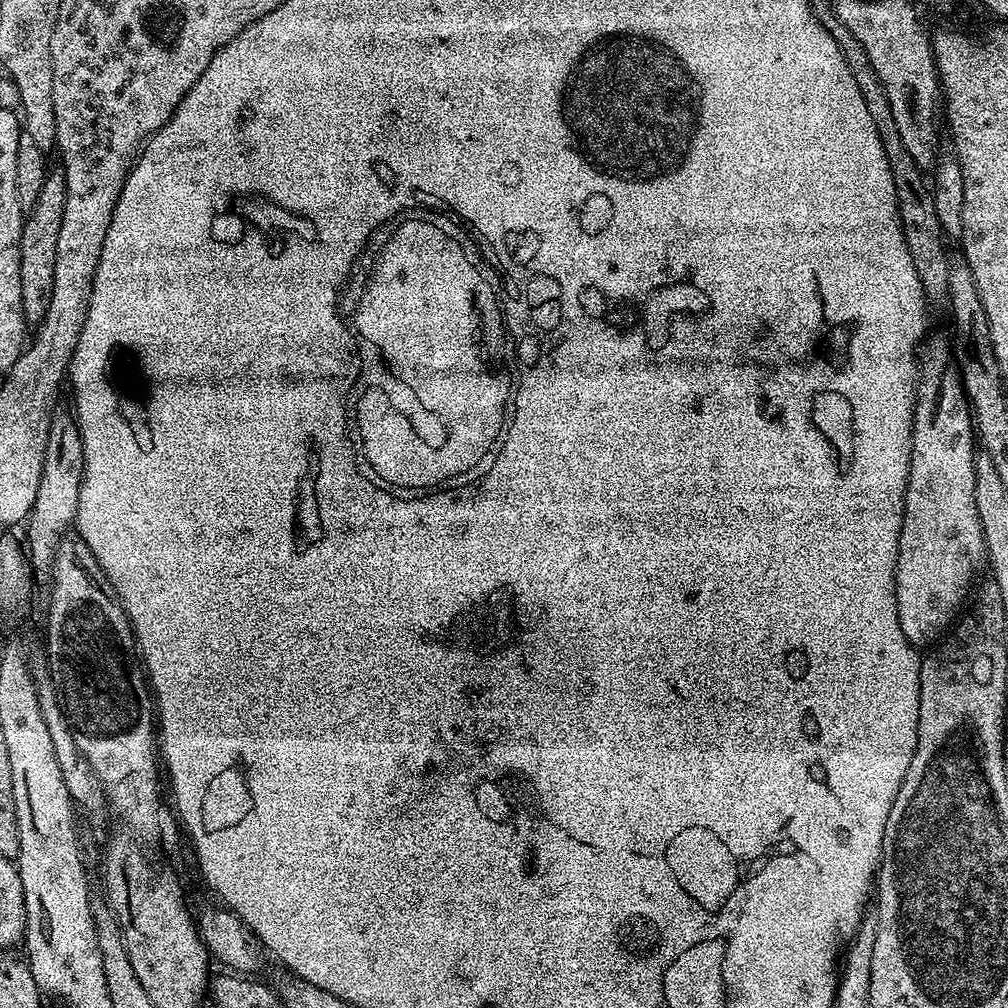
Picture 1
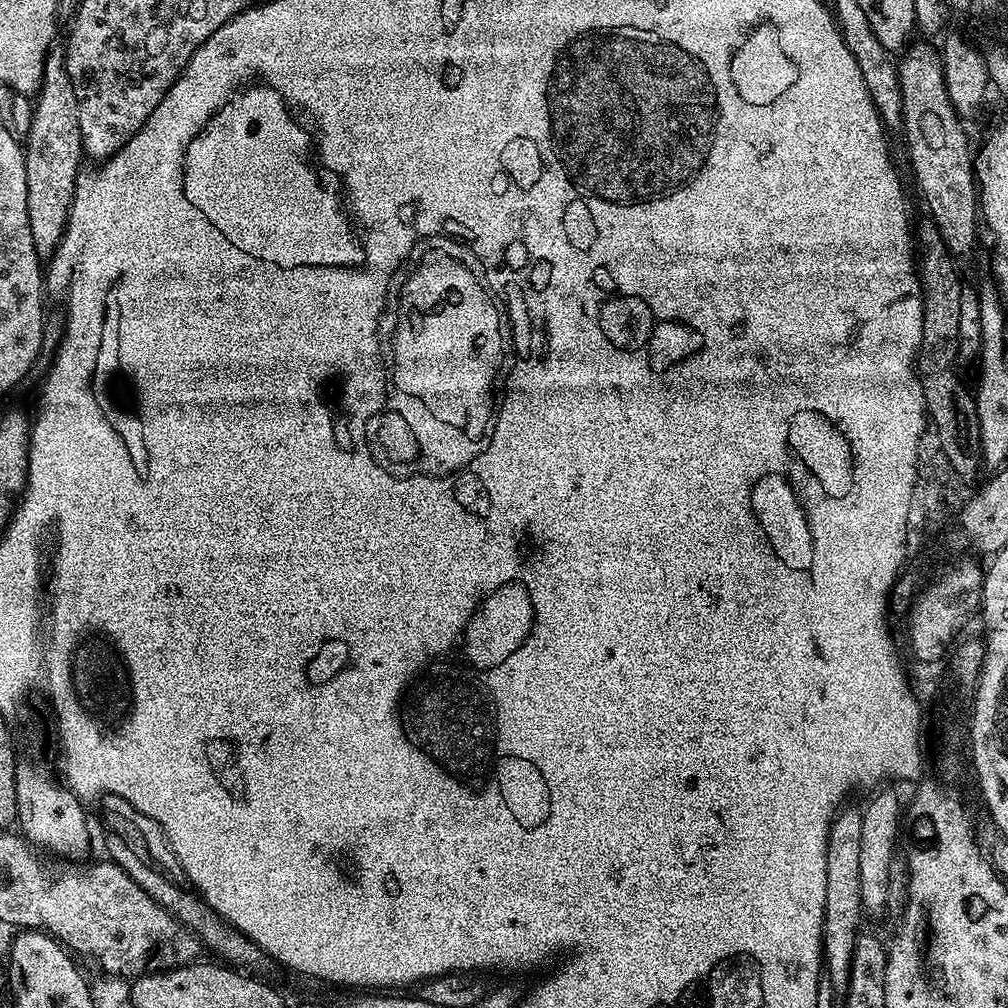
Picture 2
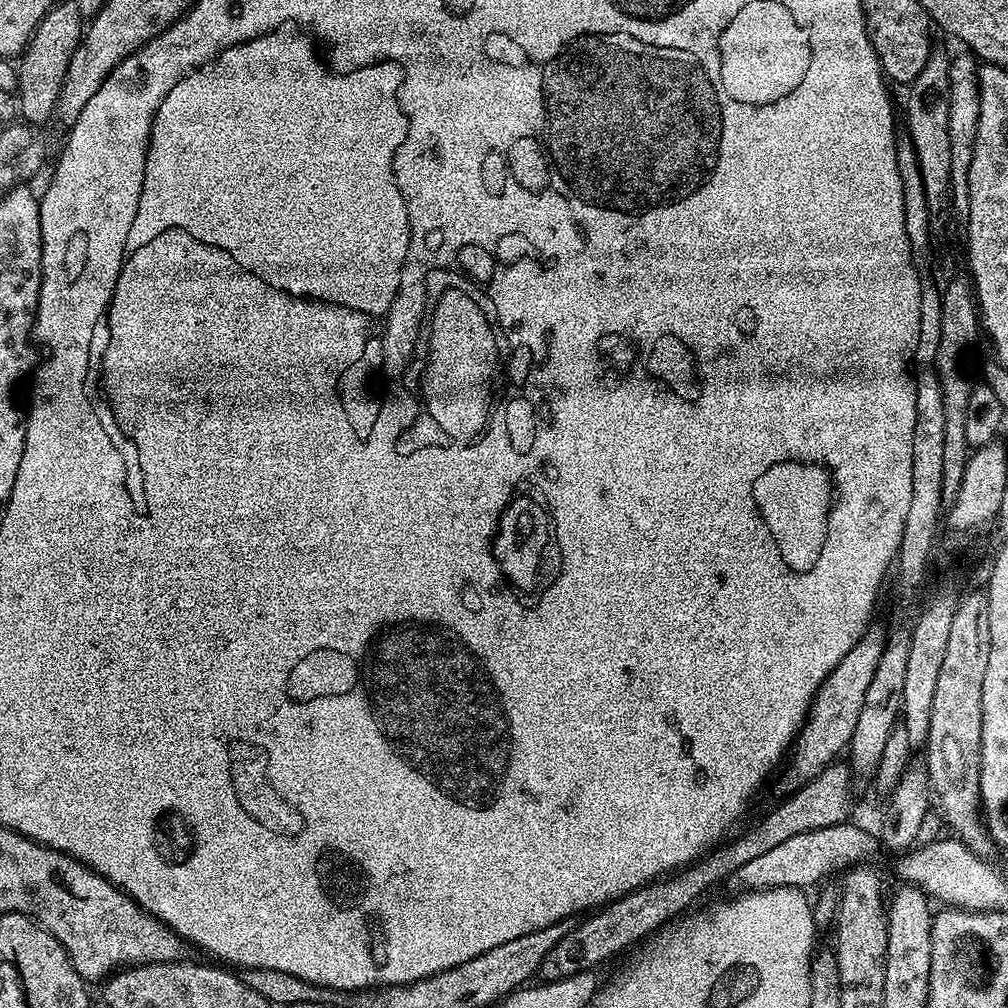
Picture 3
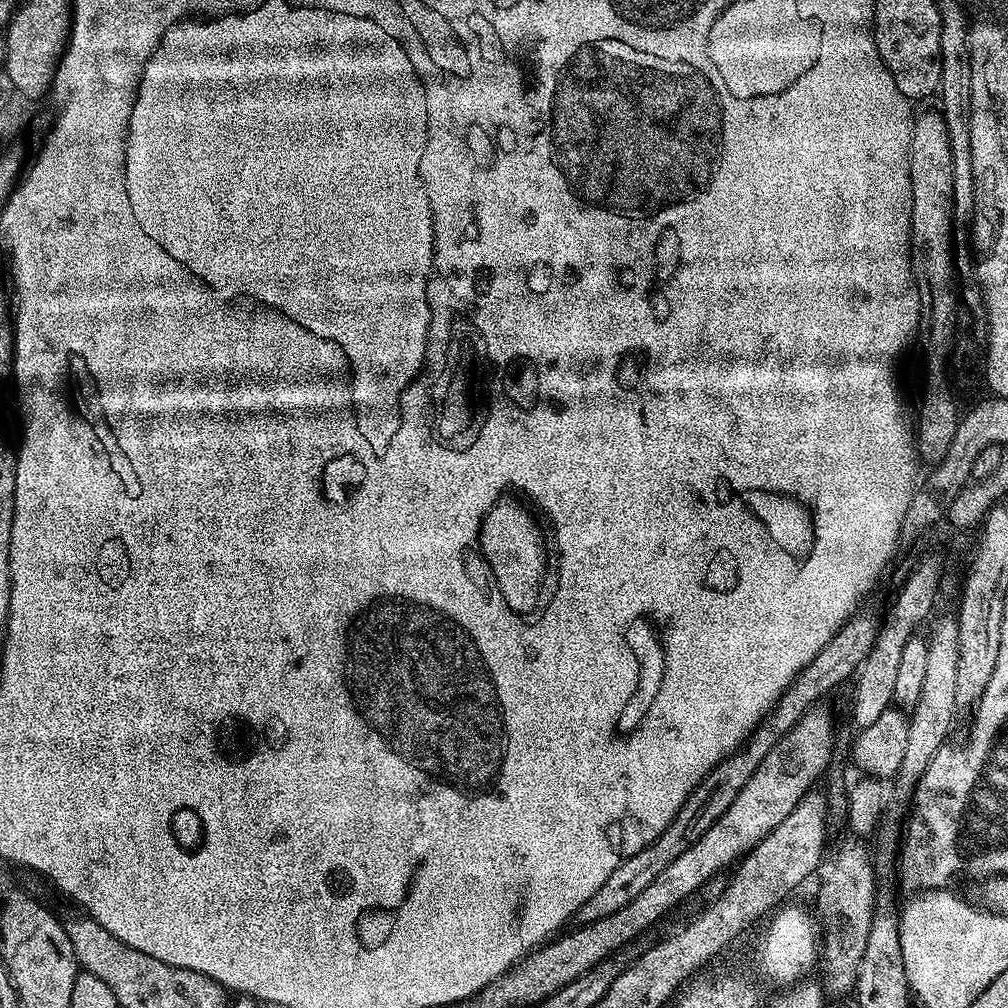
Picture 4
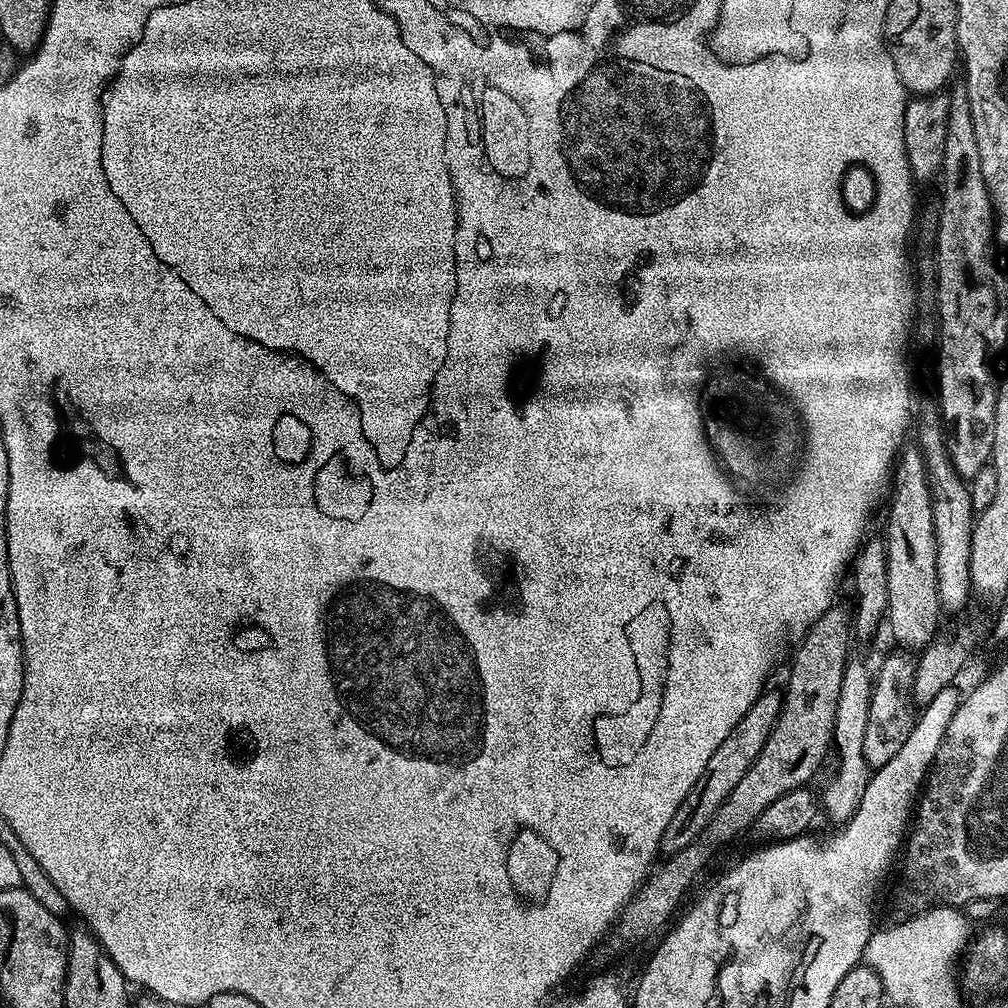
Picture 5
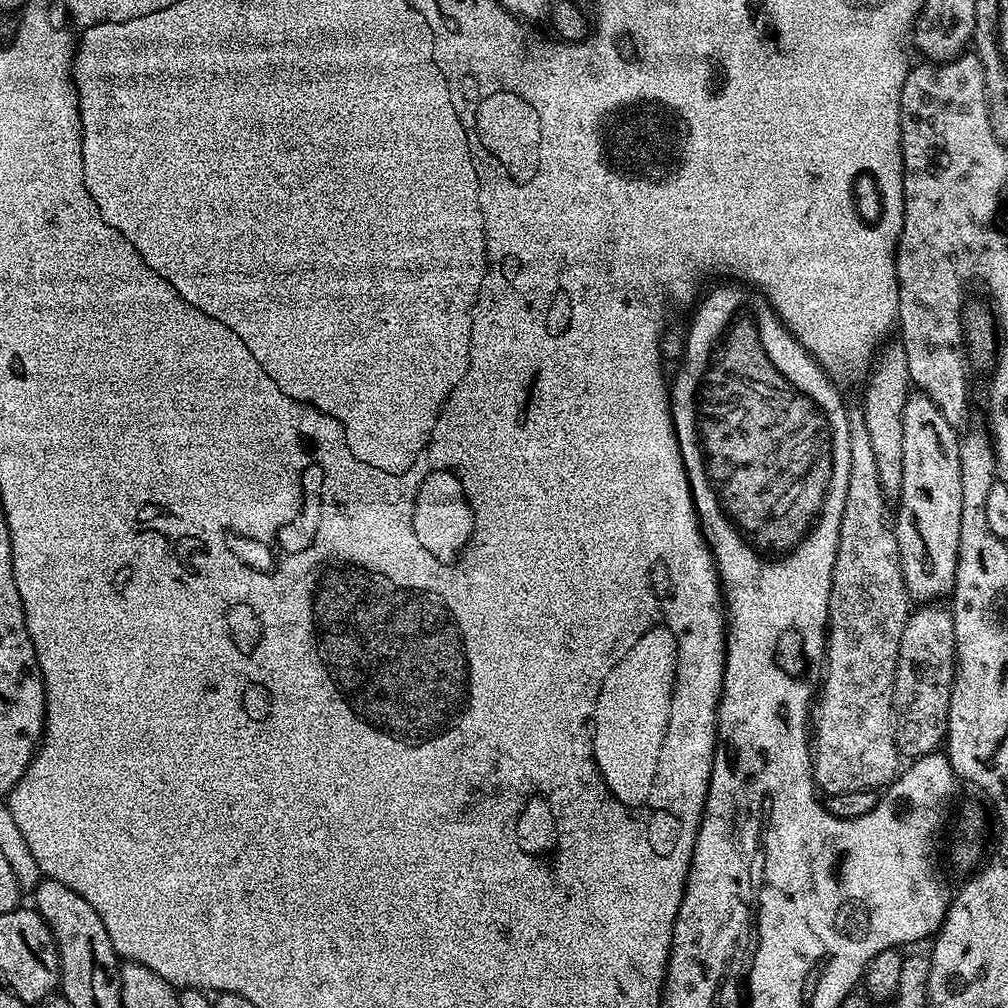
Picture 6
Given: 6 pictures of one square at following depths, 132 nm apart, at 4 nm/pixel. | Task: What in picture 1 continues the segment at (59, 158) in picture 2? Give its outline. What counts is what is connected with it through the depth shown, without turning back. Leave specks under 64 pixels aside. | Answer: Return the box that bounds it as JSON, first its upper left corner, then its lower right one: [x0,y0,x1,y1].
[20,170,66,325]

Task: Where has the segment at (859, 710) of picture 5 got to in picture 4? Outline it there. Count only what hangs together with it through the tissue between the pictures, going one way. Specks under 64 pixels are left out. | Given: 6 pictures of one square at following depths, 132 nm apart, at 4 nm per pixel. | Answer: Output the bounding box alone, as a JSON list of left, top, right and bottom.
[816,839,876,997]

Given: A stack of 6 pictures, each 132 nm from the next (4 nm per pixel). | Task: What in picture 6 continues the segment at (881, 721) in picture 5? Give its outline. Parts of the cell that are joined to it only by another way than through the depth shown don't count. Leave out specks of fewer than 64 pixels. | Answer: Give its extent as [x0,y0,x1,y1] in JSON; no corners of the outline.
[892,602,956,758]

